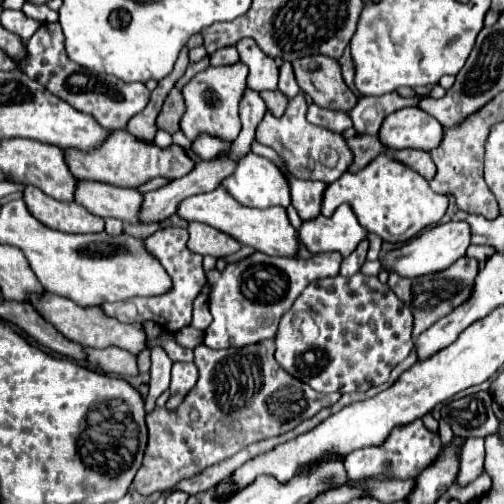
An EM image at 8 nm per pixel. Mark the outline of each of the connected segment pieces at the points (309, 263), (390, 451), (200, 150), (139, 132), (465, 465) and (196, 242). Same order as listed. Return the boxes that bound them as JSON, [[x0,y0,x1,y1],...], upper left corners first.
[[204,252,342,348],[344,420,440,480],[192,136,230,160],[128,48,188,142],[458,438,484,484],[188,222,242,258]]

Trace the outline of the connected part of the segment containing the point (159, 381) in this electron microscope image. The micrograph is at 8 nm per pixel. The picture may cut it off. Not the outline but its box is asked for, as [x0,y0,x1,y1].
[146,348,172,412]

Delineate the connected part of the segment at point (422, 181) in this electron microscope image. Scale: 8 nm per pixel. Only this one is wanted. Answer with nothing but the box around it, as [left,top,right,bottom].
[322,154,448,244]

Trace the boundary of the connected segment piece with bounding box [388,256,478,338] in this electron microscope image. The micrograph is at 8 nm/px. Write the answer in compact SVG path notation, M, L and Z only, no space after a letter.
M464 256L464 258L456 260L446 270L418 276L418 278L404 278L404 276L398 276L396 272L390 272L388 286L412 310L412 314L414 314L414 338L416 338L416 336L420 336L420 332L428 330L430 324L438 322L442 316L450 314L454 308L458 308L458 304L464 304L470 298L470 292L474 288L474 276L478 276L478 260Z

